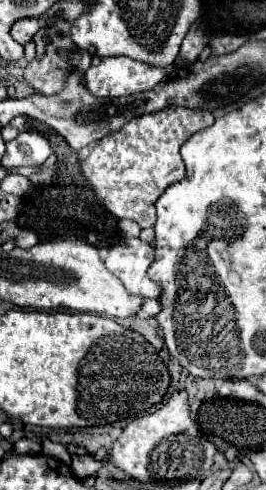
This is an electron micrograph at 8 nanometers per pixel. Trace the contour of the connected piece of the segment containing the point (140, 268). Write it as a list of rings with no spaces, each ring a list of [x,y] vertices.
[[[125,238],[123,242],[119,242],[117,246],[109,248],[109,254],[105,258],[105,266],[107,270],[111,270],[129,292],[139,292],[143,298],[159,298],[161,296],[161,286],[155,284],[149,276],[147,270],[151,266],[151,262],[155,260],[155,248],[139,238]]]

